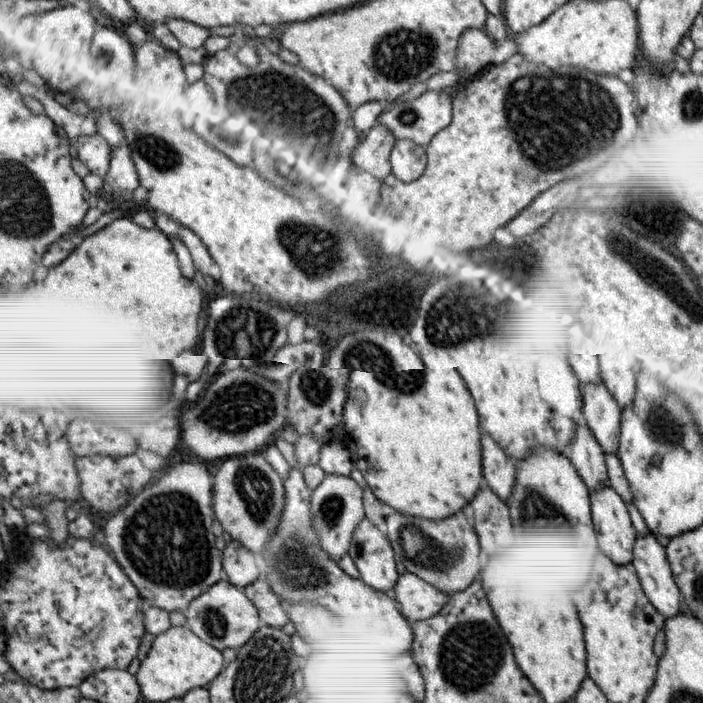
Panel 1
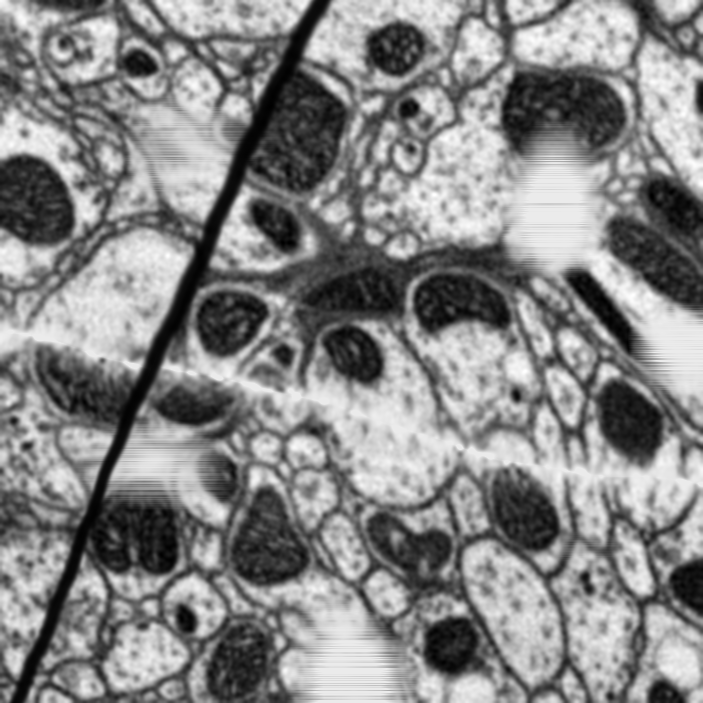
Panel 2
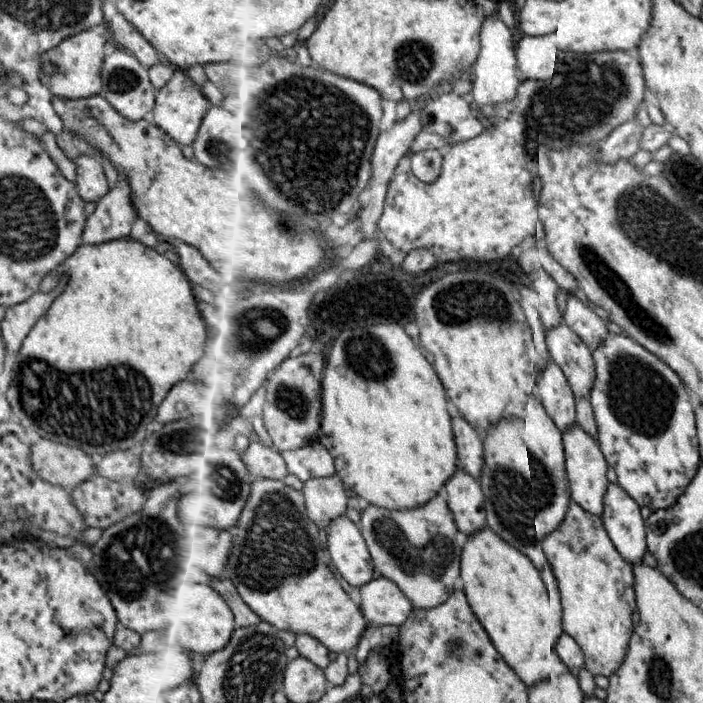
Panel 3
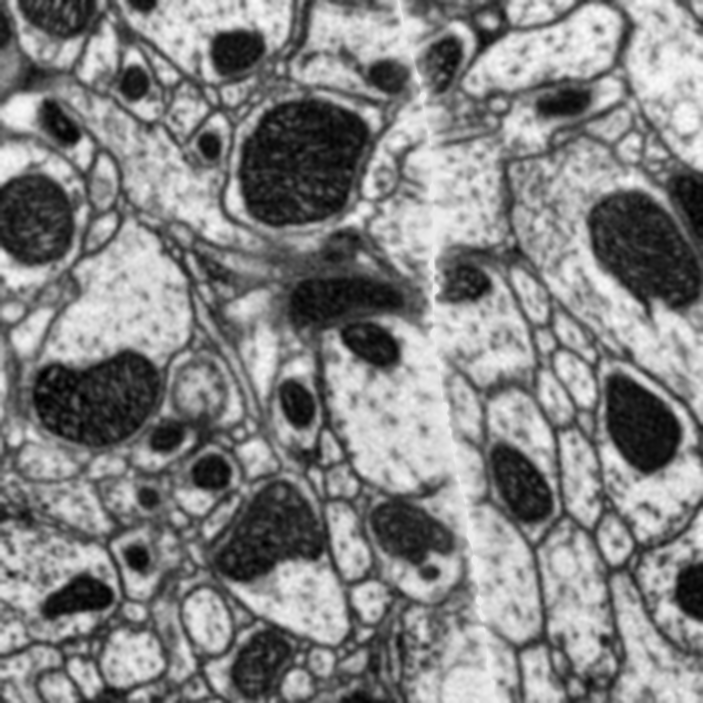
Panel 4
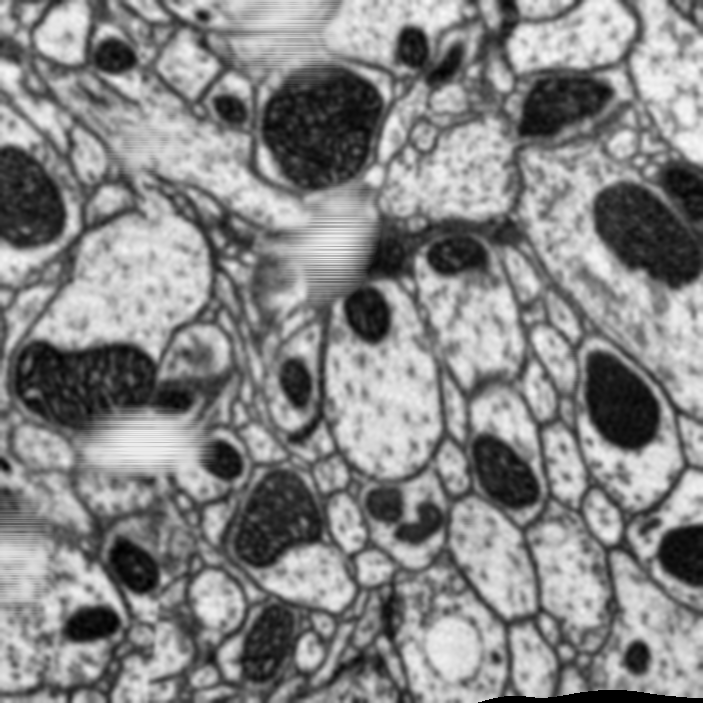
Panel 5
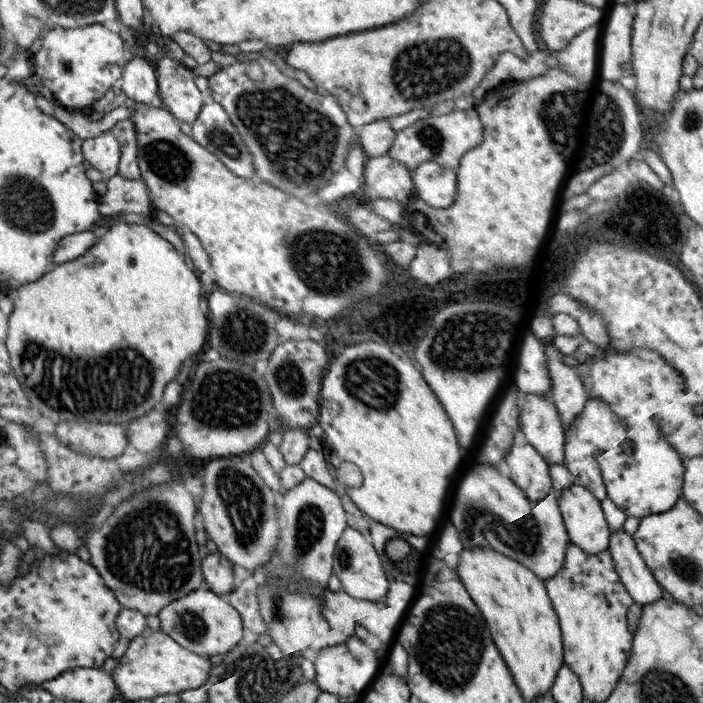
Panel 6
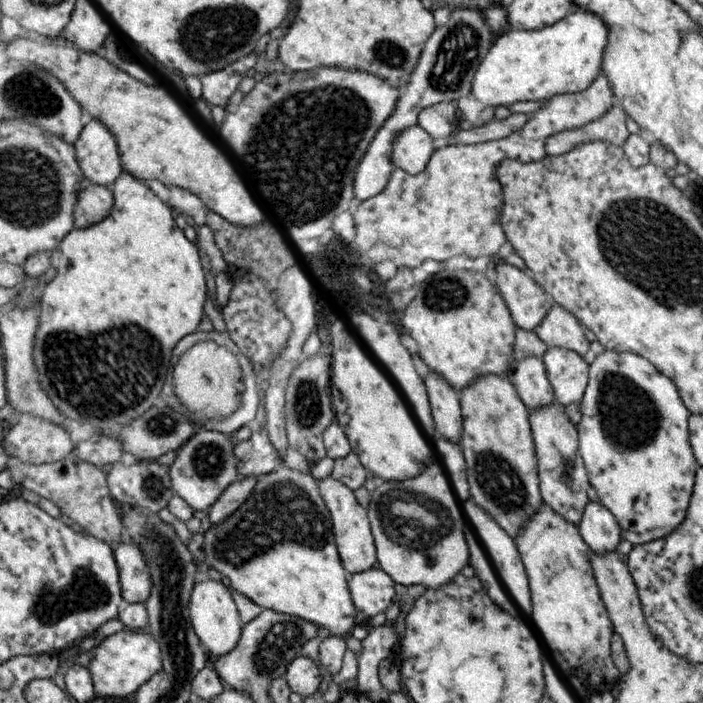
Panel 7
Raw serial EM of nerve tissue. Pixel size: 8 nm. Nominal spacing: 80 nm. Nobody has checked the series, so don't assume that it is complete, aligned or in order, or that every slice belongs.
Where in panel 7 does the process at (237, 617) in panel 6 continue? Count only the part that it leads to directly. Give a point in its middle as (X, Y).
(215, 616)

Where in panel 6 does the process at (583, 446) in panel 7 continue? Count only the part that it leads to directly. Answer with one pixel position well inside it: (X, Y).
(643, 475)

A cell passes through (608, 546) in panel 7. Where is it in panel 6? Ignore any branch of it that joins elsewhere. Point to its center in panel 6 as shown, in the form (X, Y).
(638, 582)

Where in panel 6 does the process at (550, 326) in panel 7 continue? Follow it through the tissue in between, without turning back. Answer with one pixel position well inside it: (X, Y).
(567, 392)

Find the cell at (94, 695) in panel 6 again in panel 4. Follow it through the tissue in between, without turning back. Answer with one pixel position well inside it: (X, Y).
(85, 670)

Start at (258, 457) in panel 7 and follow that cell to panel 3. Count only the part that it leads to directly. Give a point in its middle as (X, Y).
(266, 464)

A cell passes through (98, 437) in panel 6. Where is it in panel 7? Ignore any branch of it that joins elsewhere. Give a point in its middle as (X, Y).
(37, 441)

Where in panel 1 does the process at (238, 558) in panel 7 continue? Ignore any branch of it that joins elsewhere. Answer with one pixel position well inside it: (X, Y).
(295, 563)

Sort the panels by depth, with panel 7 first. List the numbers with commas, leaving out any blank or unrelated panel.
7, 4, 5, 3, 2, 1, 6

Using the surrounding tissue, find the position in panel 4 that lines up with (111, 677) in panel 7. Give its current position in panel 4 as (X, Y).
(112, 670)

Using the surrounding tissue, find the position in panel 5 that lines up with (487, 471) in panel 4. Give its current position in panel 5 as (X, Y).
(469, 457)

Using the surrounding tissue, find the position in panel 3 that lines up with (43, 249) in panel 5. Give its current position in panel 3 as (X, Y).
(36, 265)

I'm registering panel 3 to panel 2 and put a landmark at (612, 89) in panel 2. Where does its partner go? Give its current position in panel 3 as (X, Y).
(628, 69)

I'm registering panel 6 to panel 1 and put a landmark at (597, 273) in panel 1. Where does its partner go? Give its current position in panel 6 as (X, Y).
(604, 281)

